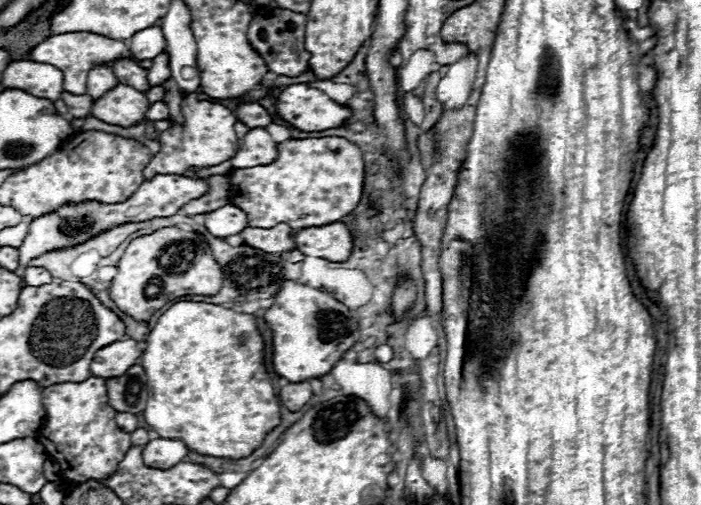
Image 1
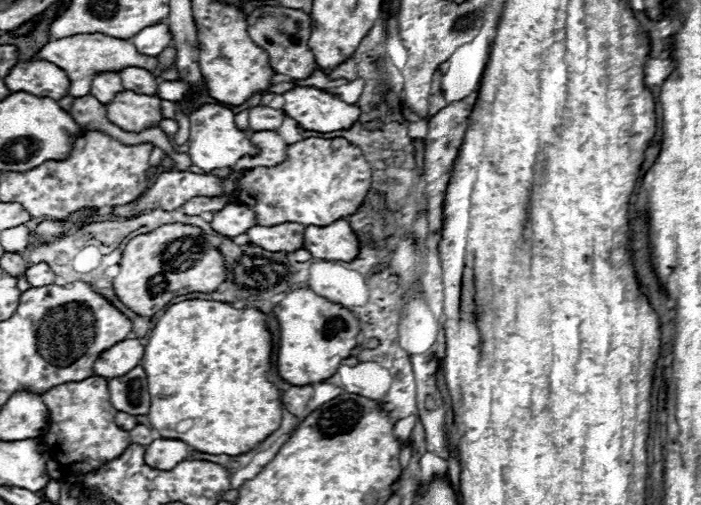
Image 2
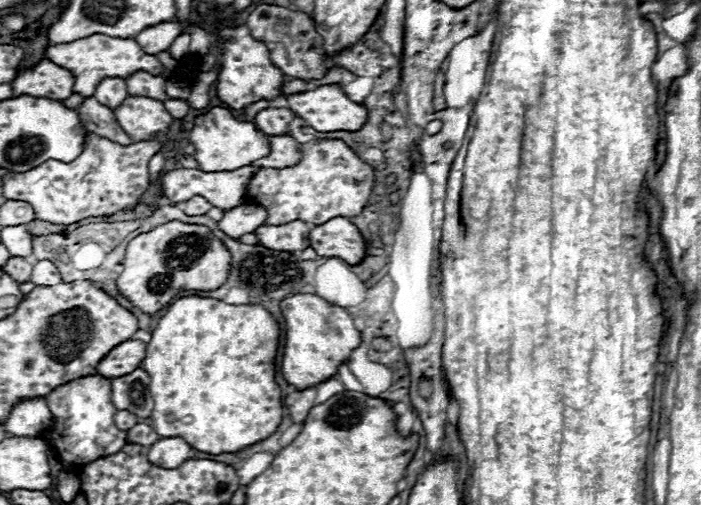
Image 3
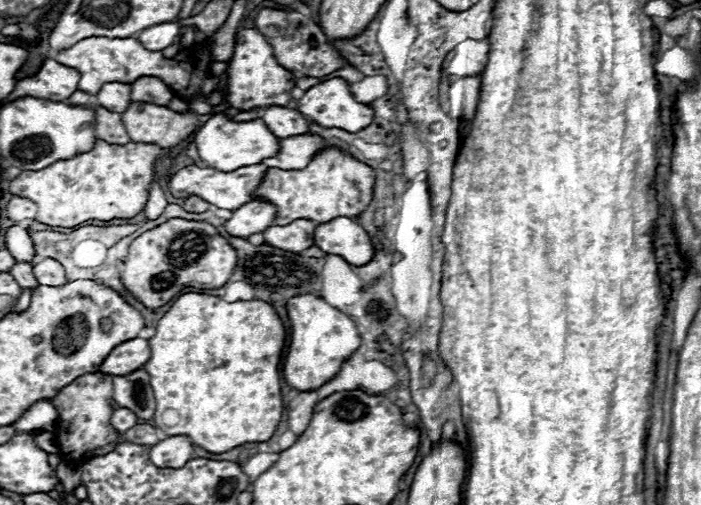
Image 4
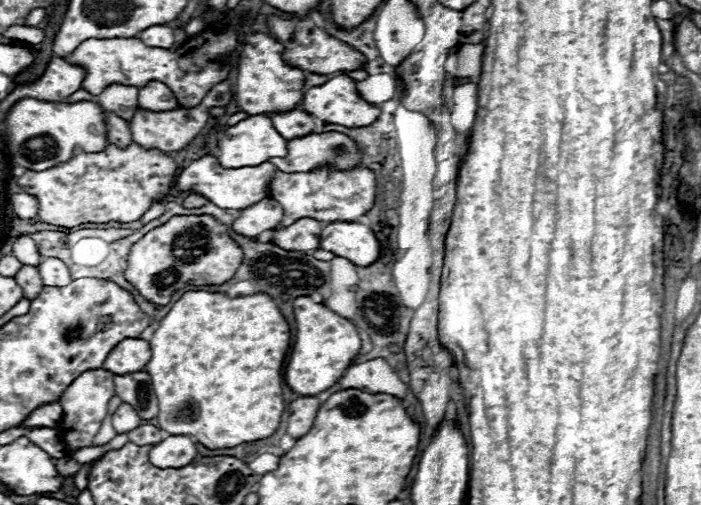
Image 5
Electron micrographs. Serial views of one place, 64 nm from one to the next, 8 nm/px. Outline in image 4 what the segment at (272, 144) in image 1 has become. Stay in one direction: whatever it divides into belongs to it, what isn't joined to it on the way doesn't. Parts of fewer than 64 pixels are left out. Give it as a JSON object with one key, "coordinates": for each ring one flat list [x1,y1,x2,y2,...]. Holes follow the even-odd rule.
{"coordinates":[[302,134,296,138,280,140,280,152,272,158,266,158,262,164,270,166,270,168,280,168,280,170,302,170,326,146,346,148,346,144,338,138,326,140,316,134,306,134,306,136]]}

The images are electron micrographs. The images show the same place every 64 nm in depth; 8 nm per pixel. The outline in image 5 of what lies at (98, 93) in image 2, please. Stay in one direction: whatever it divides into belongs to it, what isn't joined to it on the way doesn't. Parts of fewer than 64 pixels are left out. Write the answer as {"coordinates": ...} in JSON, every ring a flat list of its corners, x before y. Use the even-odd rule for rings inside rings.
{"coordinates":[[112,84,98,96,98,102,104,110,114,112,124,120,132,120,132,114,138,110,138,90,134,86]]}

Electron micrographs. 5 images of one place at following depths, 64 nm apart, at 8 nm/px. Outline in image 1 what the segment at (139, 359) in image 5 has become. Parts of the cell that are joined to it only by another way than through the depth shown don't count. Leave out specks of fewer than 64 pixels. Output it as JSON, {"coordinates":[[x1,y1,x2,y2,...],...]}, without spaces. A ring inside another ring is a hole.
{"coordinates":[[132,338,118,340,96,352,96,356,90,364,90,372,92,372,92,376,98,376,98,378,116,378,116,376,124,374,124,370,128,370,128,366,134,366,140,356,142,356,142,352,138,350,136,340,132,340]]}

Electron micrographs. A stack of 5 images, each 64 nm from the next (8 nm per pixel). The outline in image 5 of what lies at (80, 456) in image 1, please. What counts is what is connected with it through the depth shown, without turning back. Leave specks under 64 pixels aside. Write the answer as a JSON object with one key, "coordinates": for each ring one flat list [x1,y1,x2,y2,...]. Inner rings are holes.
{"coordinates":[[102,368,86,370,76,378,76,382,68,386,68,390,64,390,64,394,58,400,60,406,64,408,64,418,58,430,70,450,92,446,92,440,98,434,98,428,108,416,108,402,112,396,114,396,114,374]]}

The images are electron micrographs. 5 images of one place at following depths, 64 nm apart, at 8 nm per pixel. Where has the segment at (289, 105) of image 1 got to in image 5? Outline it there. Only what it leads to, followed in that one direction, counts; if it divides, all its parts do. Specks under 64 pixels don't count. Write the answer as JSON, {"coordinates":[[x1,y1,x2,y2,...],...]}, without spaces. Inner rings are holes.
{"coordinates":[[346,74,334,76,334,78,330,78,326,84,310,88,310,90,304,94,302,108,304,108,304,112,316,116,318,120,322,120,322,122,326,122,326,124,340,124,340,126,346,126,346,128,362,128,362,126,368,126,368,124,372,124,372,122,380,116,380,108,374,106,374,104,368,104,368,102,358,94,358,90,356,90,356,80,352,80,352,78,346,76]]}

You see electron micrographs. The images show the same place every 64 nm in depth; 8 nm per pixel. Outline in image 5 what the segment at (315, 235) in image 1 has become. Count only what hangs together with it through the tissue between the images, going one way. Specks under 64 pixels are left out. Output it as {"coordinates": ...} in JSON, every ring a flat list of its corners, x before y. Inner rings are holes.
{"coordinates":[[332,222,320,232,320,248,348,258,356,266,370,266,380,256,380,242,372,228,358,222]]}

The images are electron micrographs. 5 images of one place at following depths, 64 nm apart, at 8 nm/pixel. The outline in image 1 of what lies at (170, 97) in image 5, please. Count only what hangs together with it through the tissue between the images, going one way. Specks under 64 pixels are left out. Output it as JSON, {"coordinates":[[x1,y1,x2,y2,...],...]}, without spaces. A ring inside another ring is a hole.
{"coordinates":[[118,60,118,62,112,64,112,70,118,76,120,84,132,86,132,88,136,88,140,92,148,92,150,90,148,70,140,68,136,62,132,62,132,60]]}

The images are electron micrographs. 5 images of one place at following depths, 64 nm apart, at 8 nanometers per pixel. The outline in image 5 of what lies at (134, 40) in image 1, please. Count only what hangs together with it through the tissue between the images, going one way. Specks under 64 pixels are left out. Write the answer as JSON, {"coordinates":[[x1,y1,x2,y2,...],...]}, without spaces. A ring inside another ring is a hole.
{"coordinates":[[168,24,150,26,150,28,142,30,136,38,142,40,150,48,170,48,174,44,174,32,172,32,172,28]]}

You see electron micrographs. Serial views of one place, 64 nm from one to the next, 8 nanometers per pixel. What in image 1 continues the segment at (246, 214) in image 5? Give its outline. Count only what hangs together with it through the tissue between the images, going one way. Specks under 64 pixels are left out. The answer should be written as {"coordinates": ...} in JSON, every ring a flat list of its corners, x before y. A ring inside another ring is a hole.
{"coordinates":[[226,204,226,206,206,214,204,226,208,228,210,234,214,234,218,238,226,238,226,236,240,234,240,230,244,230,244,226,248,226,248,216,238,206]]}

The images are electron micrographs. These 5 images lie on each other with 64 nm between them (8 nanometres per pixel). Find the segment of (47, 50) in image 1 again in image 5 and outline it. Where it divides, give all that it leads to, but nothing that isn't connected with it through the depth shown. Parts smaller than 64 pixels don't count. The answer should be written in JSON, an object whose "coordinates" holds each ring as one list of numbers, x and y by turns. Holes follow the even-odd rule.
{"coordinates":[[240,16,226,18,224,22,212,24,200,34,188,38,176,50,148,48,138,38,90,38,84,40,66,60,86,68,88,74,82,82,82,88,94,96,102,94,104,88,108,88,110,84,140,88,152,80,158,80,164,82,176,94,182,108,198,106,202,98,208,94,208,90,214,84,226,80,230,70,234,68,238,52,238,30,236,30,238,24]]}

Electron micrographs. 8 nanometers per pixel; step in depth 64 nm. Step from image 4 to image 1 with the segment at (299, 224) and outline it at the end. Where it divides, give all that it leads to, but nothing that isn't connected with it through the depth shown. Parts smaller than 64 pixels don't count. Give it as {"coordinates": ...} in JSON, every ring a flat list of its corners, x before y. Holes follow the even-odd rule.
{"coordinates":[[278,224,274,228,244,228,240,236,246,246,256,246,258,250,268,250,268,254,280,254,296,248,296,234,300,230,290,228,288,224]]}

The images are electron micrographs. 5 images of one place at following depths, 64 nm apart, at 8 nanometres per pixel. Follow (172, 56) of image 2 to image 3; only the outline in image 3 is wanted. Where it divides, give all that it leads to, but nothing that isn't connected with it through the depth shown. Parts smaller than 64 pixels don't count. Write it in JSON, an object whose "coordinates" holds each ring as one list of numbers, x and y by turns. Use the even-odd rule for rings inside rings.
{"coordinates":[[180,36,180,38,176,38,176,42,168,50,178,60,188,52,188,46,190,46,190,36]]}

